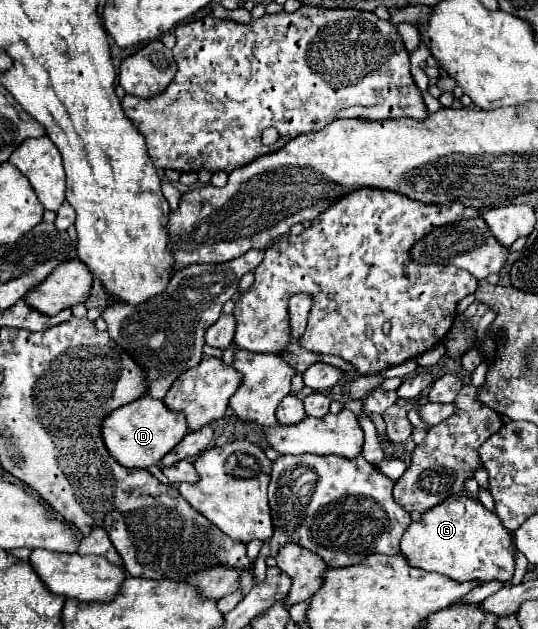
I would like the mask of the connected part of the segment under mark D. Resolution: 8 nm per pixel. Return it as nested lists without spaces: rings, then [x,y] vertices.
[[[140,397],[134,403],[122,405],[102,425],[102,435],[110,455],[128,469],[148,469],[150,465],[158,465],[160,459],[174,449],[186,435],[186,415],[170,411],[164,401],[152,397]]]

